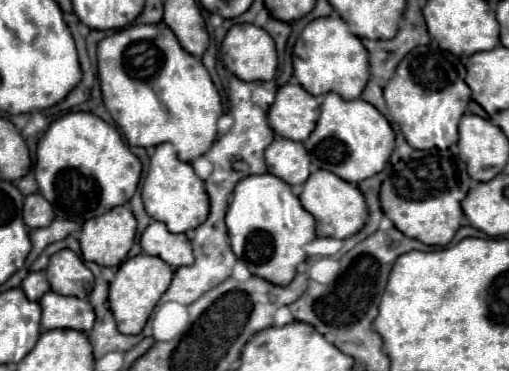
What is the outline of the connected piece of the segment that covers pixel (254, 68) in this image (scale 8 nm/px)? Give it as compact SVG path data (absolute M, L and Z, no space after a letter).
M252 23L234 25L222 41L222 61L242 81L270 81L278 65L274 39Z

